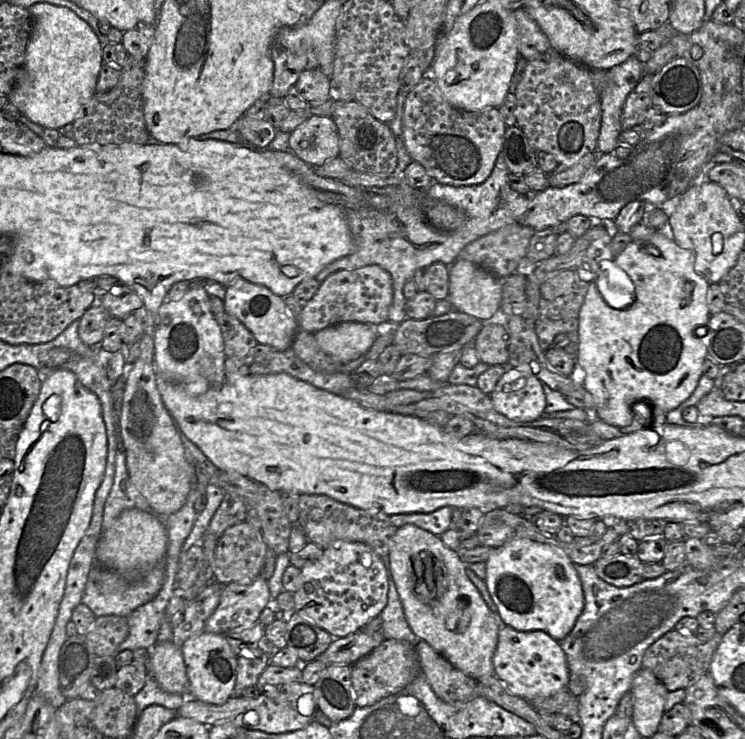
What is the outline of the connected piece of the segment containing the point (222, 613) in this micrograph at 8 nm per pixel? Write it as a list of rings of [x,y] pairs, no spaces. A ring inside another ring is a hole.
[[[257,577],[249,584],[223,585],[220,602],[207,619],[204,631],[225,635],[259,622],[261,612],[271,599],[268,580]]]

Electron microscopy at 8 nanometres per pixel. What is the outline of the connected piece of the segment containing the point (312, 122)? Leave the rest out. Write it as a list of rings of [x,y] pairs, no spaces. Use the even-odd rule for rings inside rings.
[[[311,115],[290,133],[289,146],[305,163],[319,167],[339,157],[340,140],[330,116]]]

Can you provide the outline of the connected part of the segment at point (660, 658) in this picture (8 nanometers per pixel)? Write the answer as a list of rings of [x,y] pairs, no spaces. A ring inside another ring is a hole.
[[[671,630],[647,648],[642,659],[642,668],[651,670],[665,685],[667,690],[686,689],[697,682],[704,674],[710,673],[710,666],[723,635],[716,633],[708,641],[696,636],[685,636]]]

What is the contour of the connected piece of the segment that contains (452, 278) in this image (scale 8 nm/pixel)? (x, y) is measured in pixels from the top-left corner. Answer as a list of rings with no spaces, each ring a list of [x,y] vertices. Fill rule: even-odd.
[[[456,259],[449,266],[447,300],[454,310],[488,322],[499,316],[502,280],[470,261]]]

